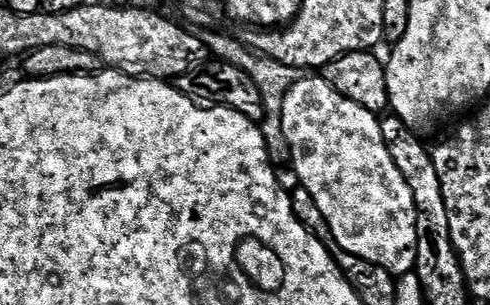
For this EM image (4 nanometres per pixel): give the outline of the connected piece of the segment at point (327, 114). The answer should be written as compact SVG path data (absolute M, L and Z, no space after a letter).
M303 75L289 95L285 95L281 123L285 127L285 139L289 139L290 168L295 169L298 184L313 195L313 203L317 203L321 215L325 215L332 242L349 255L385 267L390 273L412 272L419 242L415 200L409 183L405 183L405 175L397 171L397 163L393 163L393 155L389 155L389 147L381 135L380 118L341 95L322 75Z

